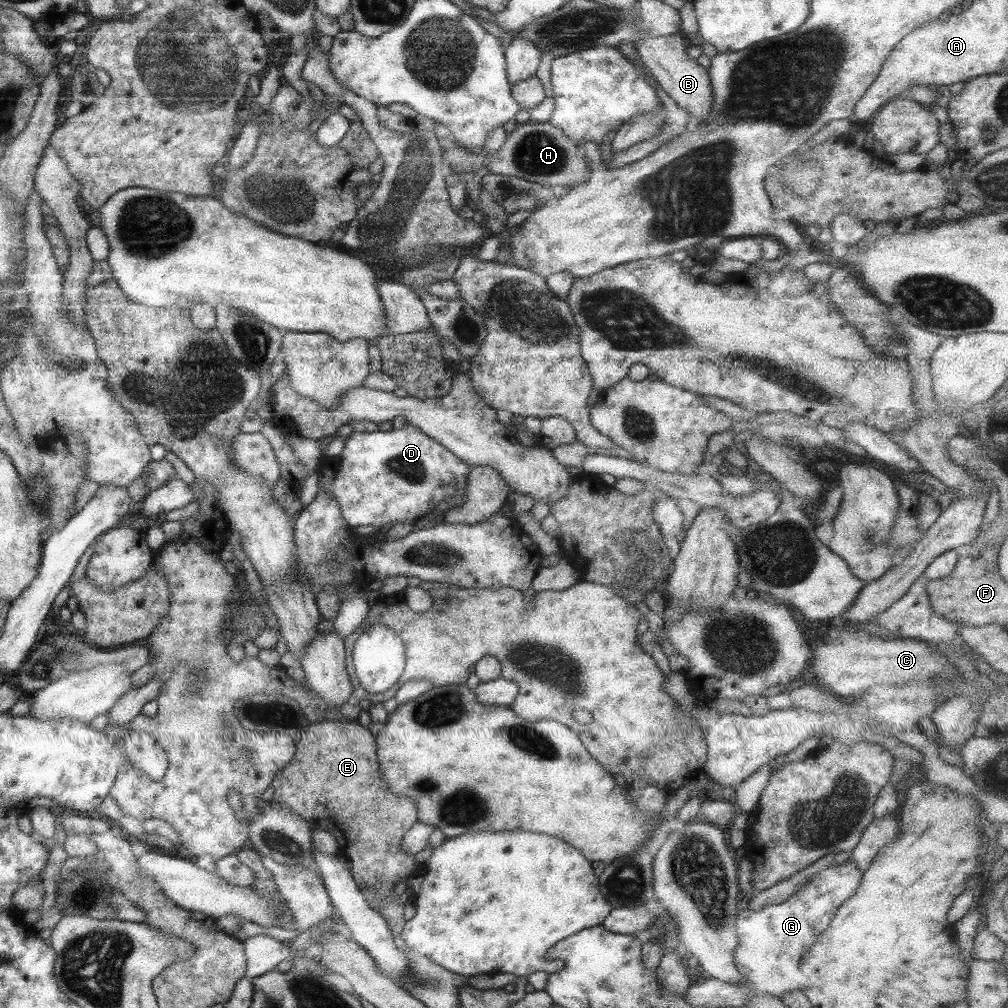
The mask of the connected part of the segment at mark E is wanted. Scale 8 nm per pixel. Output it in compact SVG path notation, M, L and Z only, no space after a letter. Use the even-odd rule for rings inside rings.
M329 718L319 723L310 723L296 742L296 752L291 762L282 766L273 776L271 785L274 788L273 801L292 814L301 816L312 830L326 830L333 834L344 850L348 862L351 863L353 879L361 890L369 888L378 897L378 907L375 909L385 918L395 937L404 928L404 906L396 904L394 897L405 881L419 868L413 855L401 849L401 840L405 832L419 822L417 808L411 798L392 794L381 779L378 765L378 748L369 727L359 722Z

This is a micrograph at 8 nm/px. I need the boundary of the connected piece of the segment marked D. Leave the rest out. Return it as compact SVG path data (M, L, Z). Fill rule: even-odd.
M406 424L400 429L388 431L358 432L353 430L345 439L344 448L340 456L340 465L336 468L336 475L326 476L326 468L318 468L317 476L320 487L324 487L333 494L341 508L345 522L354 527L375 526L380 532L385 530L386 524L412 524L424 516L432 514L440 507L444 512L452 508L459 508L465 501L467 478L471 467L456 455L444 450L444 446L432 442L432 438L420 432L412 425Z

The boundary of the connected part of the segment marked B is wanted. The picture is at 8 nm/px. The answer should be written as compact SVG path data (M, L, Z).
M676 33L669 37L639 36L634 43L642 64L648 68L652 78L658 82L665 94L690 117L701 121L707 118L713 103L709 72L698 64L697 59L688 56L688 40L682 34Z

